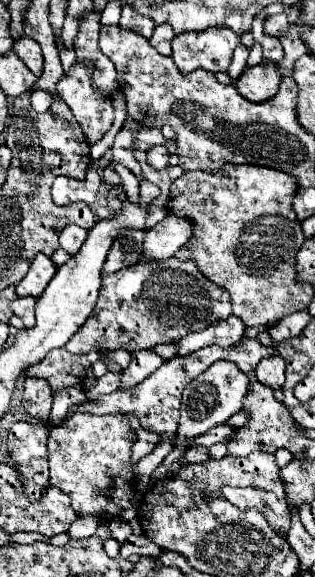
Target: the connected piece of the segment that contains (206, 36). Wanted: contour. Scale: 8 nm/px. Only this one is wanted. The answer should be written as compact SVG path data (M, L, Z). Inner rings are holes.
M205 29L195 33L181 33L173 39L173 61L181 73L207 69L211 73L227 71L233 49L239 37L231 29Z

